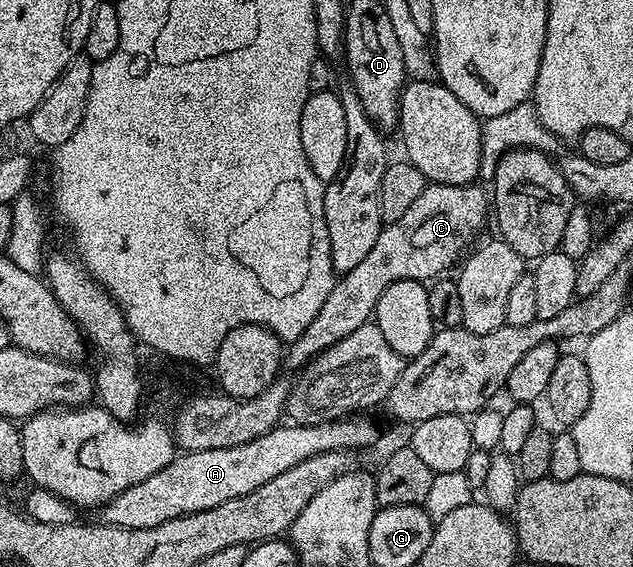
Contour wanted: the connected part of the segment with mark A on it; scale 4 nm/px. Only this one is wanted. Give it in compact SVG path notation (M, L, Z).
M349 416L339 418L337 422L323 422L313 426L281 424L275 430L266 432L266 436L258 436L258 440L250 440L250 444L238 444L234 448L214 448L210 452L184 452L170 464L166 464L166 468L154 472L154 476L146 476L142 484L134 484L134 488L118 492L118 496L114 496L102 507L102 522L103 525L118 528L154 528L178 516L206 512L206 508L218 508L218 504L226 504L226 500L234 500L234 496L246 496L246 492L262 488L262 484L274 480L274 476L282 476L286 468L294 468L294 464L302 464L302 460L310 460L312 456L335 450L355 452L370 445L375 438L376 426L368 416Z

